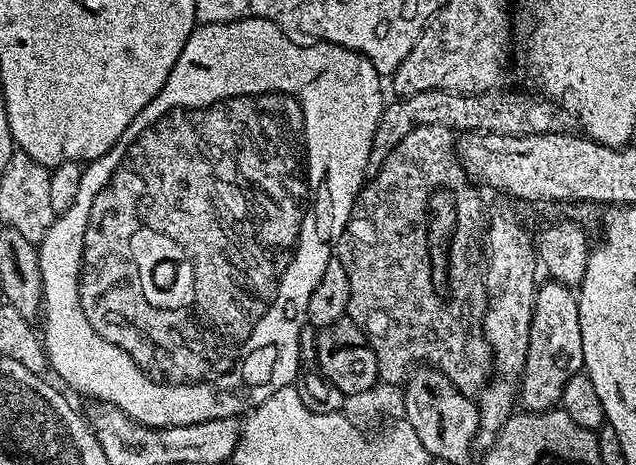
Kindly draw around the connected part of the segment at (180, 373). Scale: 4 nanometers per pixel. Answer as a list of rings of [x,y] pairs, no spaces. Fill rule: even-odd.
[[[243,17],[240,21],[221,21],[218,25],[199,24],[195,28],[194,34],[184,43],[184,51],[180,51],[180,59],[176,59],[176,67],[172,67],[164,87],[152,99],[152,103],[148,103],[148,107],[144,107],[144,111],[140,111],[140,115],[136,115],[136,119],[132,119],[132,123],[124,131],[124,135],[120,135],[117,143],[103,157],[98,157],[83,168],[82,178],[80,179],[80,192],[76,194],[72,207],[68,207],[68,211],[55,216],[52,227],[46,232],[44,239],[37,242],[36,245],[38,262],[40,263],[40,275],[42,277],[40,313],[42,316],[41,321],[43,321],[42,325],[40,324],[40,333],[42,343],[46,348],[46,359],[49,368],[52,370],[52,373],[54,369],[55,375],[59,377],[57,380],[63,386],[71,385],[72,388],[79,389],[82,393],[87,393],[92,399],[97,399],[106,405],[116,406],[120,412],[137,421],[139,425],[146,425],[149,429],[167,429],[173,425],[195,425],[196,423],[204,423],[208,419],[245,415],[251,409],[256,408],[264,399],[271,397],[276,391],[295,384],[300,372],[298,336],[302,325],[307,324],[308,321],[306,315],[308,299],[312,295],[314,288],[320,283],[320,279],[324,275],[324,267],[328,267],[328,263],[332,259],[332,250],[335,248],[338,237],[348,223],[354,200],[358,198],[358,193],[367,180],[368,151],[372,151],[372,135],[376,135],[376,123],[380,123],[384,100],[382,101],[383,78],[376,71],[376,67],[372,67],[372,63],[363,53],[345,49],[343,45],[327,45],[325,43],[302,43],[306,45],[297,45],[293,40],[297,41],[287,30],[281,29],[280,26],[273,25],[272,22],[265,21],[259,17]],[[85,317],[88,319],[88,323],[92,323],[94,329],[101,332],[105,341],[113,342],[115,340],[114,328],[127,329],[126,337],[130,341],[136,340],[137,337],[143,337],[154,348],[146,353],[147,359],[150,360],[150,365],[147,364],[145,366],[146,375],[156,383],[160,383],[162,389],[174,390],[175,387],[182,387],[182,393],[186,393],[186,397],[170,397],[170,393],[146,393],[146,389],[142,389],[142,385],[138,385],[138,393],[134,393],[134,397],[130,397],[130,385],[122,385],[122,393],[118,393],[118,385],[114,385],[114,381],[118,381],[118,377],[102,377],[102,385],[106,385],[106,381],[110,381],[110,389],[98,389],[98,385],[94,385],[94,369],[98,369],[98,365],[94,365],[94,341],[90,341],[90,333],[86,333],[86,329],[82,329],[82,320]]]

